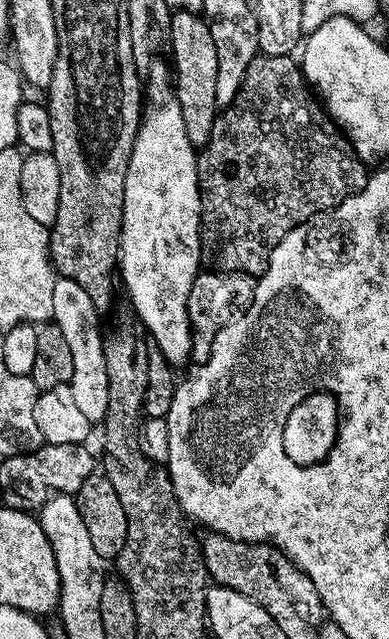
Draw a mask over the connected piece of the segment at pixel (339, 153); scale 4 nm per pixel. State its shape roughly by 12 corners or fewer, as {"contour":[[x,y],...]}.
{"contour":[[292,54],[196,155],[200,257],[259,276],[366,181]]}

